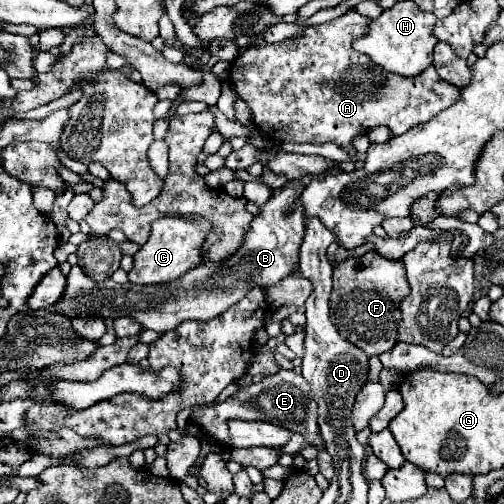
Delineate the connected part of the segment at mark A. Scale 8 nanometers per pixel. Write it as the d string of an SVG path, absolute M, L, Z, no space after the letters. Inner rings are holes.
M349 10L337 20L309 26L305 30L305 36L299 40L287 38L279 44L261 42L259 46L245 48L231 62L229 80L237 96L241 96L241 100L245 100L251 108L255 126L279 142L335 142L339 146L351 146L353 138L363 134L363 130L371 130L383 124L391 128L393 134L403 134L457 102L459 88L441 80L433 66L429 66L425 74L419 74L417 78L401 78L397 74L385 74L385 70L373 66L373 62L369 62L365 54L357 54L351 44L367 32L370 22L367 16L361 16L357 10Z

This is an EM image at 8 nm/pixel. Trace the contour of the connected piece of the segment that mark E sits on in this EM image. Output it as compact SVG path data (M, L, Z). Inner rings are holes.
M279 370L275 376L263 378L259 384L251 384L243 388L237 396L231 396L229 400L217 404L217 406L199 406L191 420L203 428L203 432L225 446L229 446L229 430L225 422L229 418L241 418L241 420L261 420L277 426L285 426L291 432L303 432L303 438L309 446L317 446L317 450L325 450L325 442L319 434L317 426L317 402L313 400L309 382L301 374L295 374L293 370Z

